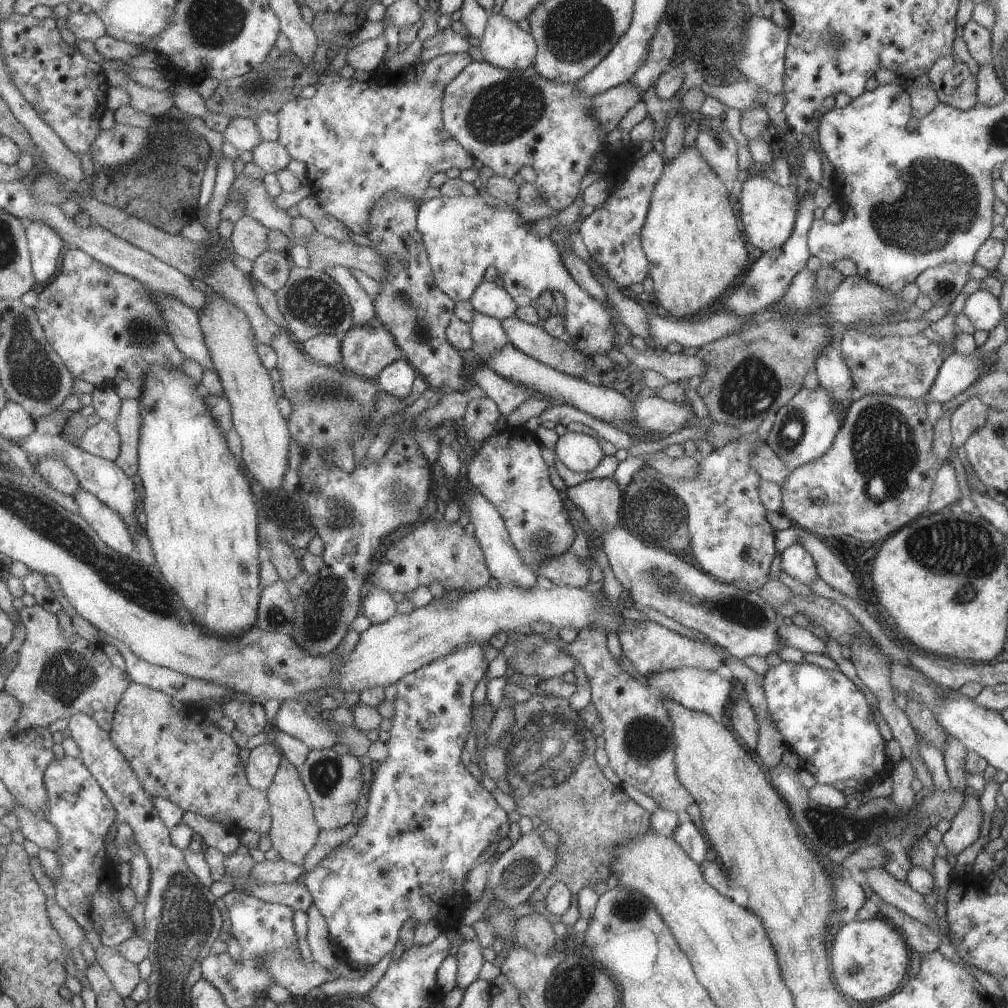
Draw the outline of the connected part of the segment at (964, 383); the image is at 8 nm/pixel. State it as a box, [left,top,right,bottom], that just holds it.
[923,348,996,406]

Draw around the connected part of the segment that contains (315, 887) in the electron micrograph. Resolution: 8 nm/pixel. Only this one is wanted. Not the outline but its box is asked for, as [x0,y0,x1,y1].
[304,643,511,966]

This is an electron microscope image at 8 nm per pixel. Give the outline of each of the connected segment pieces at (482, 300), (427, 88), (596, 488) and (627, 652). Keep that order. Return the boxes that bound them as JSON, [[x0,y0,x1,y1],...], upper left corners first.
[[469,281,518,321],[278,51,475,236],[567,477,622,570],[618,621,724,678]]

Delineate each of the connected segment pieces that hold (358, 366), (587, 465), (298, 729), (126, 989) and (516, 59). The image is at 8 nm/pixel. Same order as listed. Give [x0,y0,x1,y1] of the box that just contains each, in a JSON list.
[[341,317,403,381],[555,431,604,472],[272,699,339,751],[95,943,143,998],[480,12,538,71]]

